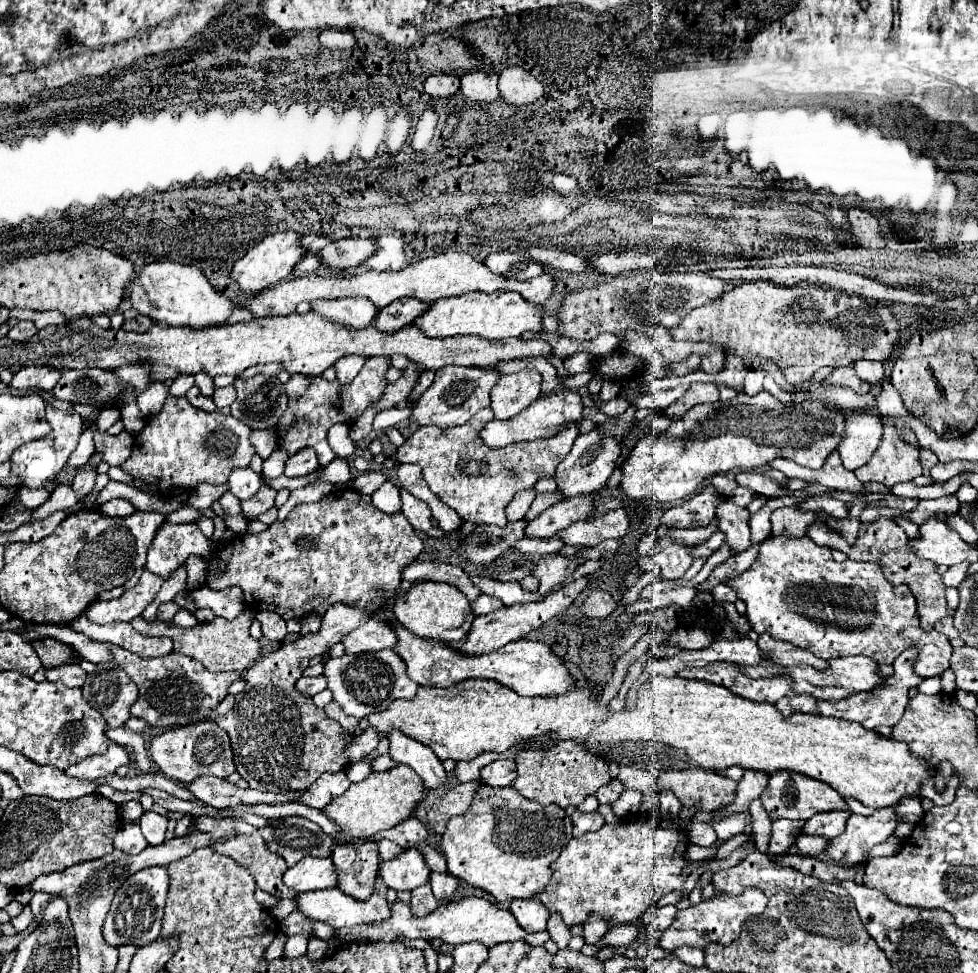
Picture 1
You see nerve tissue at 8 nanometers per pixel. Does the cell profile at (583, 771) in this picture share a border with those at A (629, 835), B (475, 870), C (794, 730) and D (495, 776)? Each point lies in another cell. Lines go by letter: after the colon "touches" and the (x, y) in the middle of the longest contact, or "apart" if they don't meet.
A: apart
B: touches (536, 800)
C: touches (574, 743)
D: touches (516, 771)

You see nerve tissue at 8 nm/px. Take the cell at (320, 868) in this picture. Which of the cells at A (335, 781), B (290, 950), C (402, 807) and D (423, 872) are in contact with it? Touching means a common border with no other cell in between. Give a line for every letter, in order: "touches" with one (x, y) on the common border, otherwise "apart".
A: apart
B: apart
C: apart
D: apart

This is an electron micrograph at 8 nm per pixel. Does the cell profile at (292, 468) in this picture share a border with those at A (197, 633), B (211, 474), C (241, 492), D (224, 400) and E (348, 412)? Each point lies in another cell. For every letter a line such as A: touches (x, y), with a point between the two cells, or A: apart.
A: apart
B: apart
C: apart
D: apart
E: touches (313, 450)

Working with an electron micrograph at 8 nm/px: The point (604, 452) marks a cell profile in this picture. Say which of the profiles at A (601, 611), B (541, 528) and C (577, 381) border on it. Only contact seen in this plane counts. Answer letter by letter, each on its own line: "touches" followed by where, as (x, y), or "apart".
A: apart
B: touches (579, 495)
C: apart

